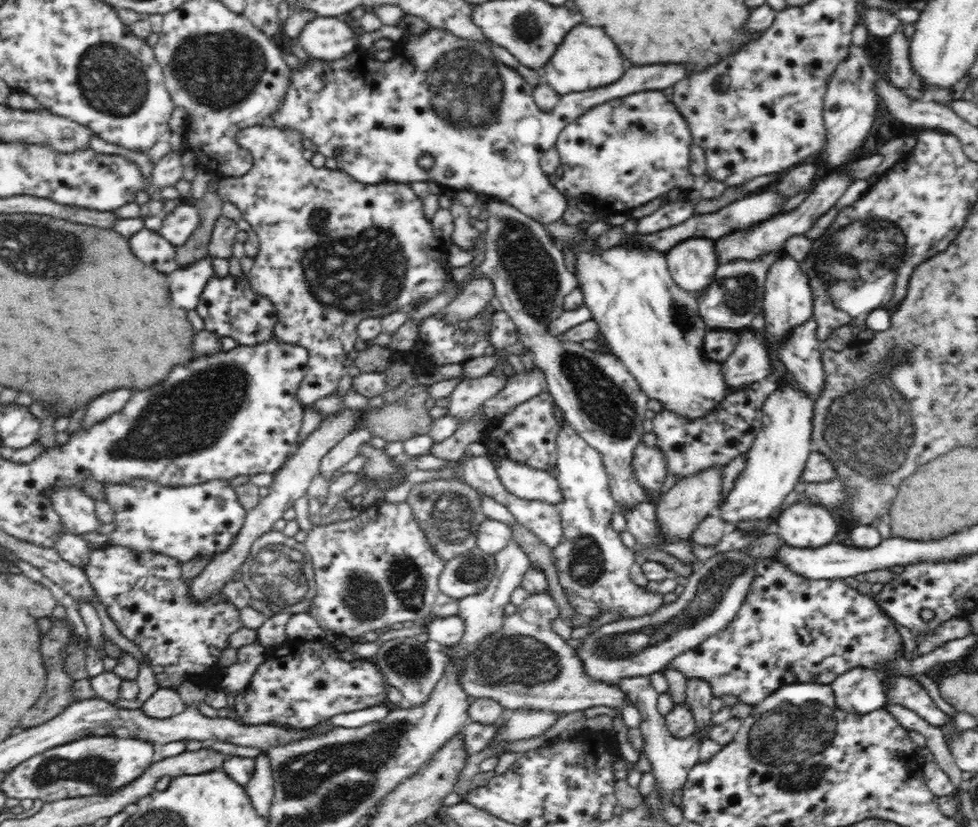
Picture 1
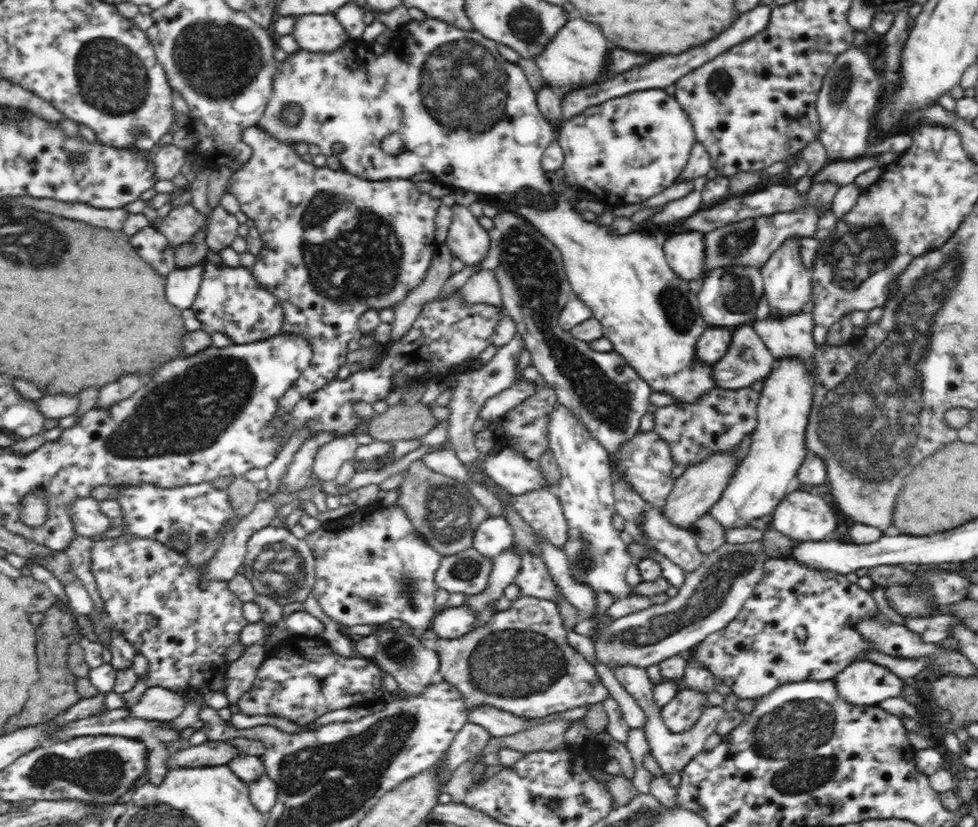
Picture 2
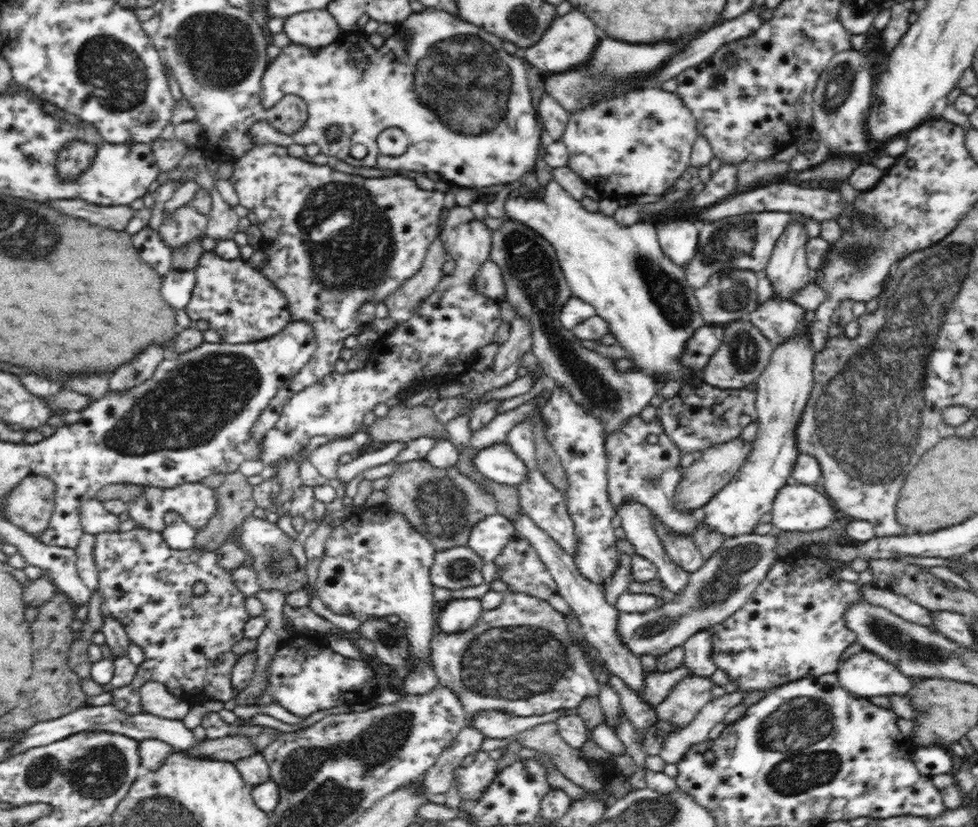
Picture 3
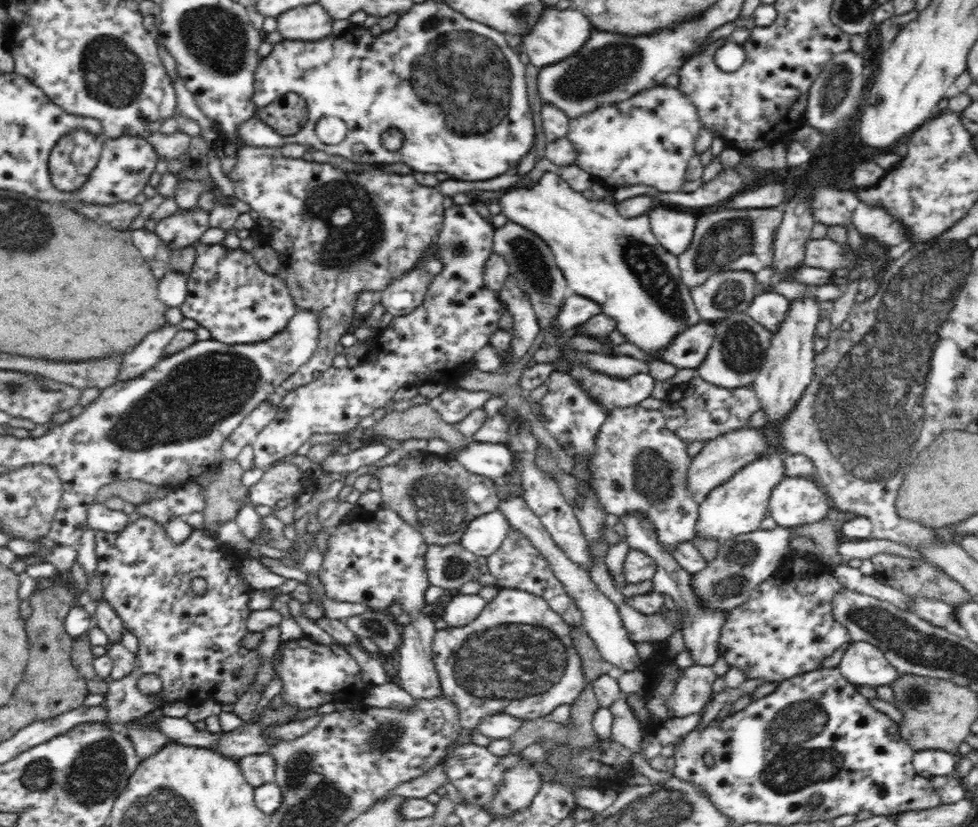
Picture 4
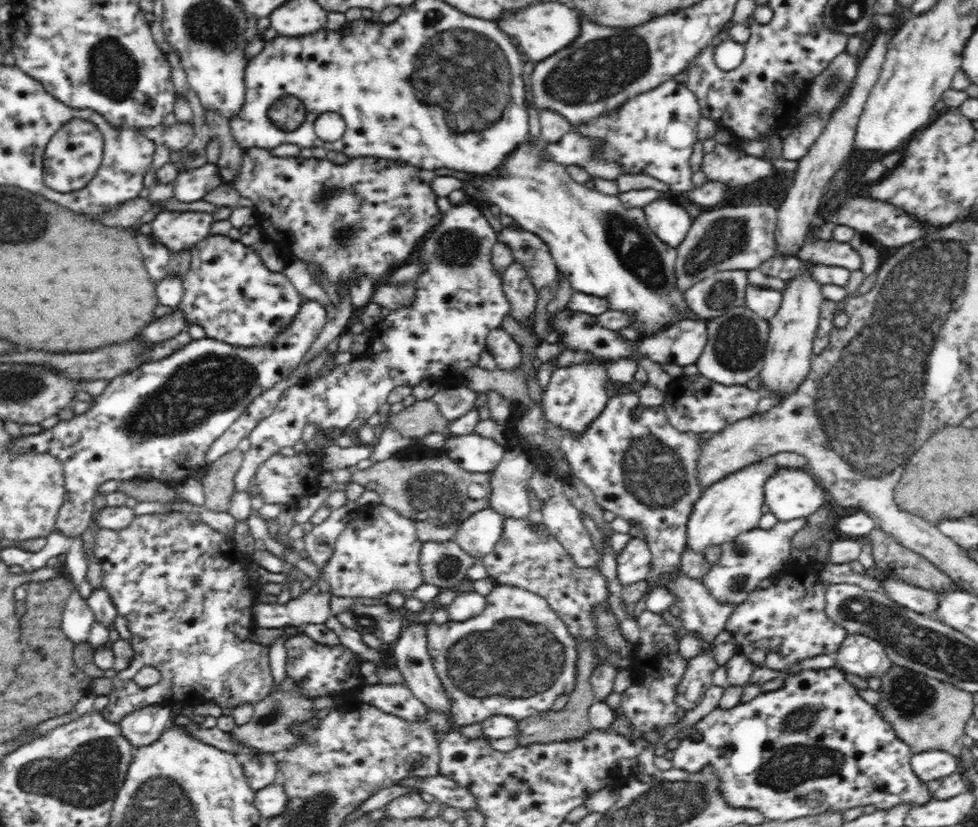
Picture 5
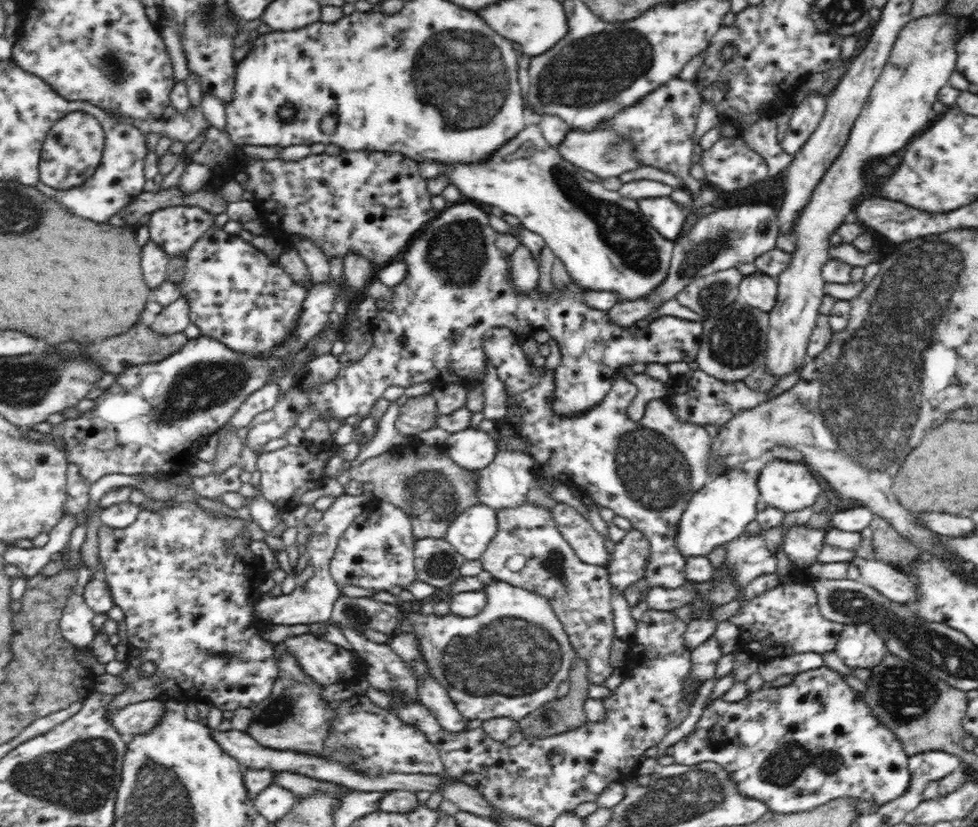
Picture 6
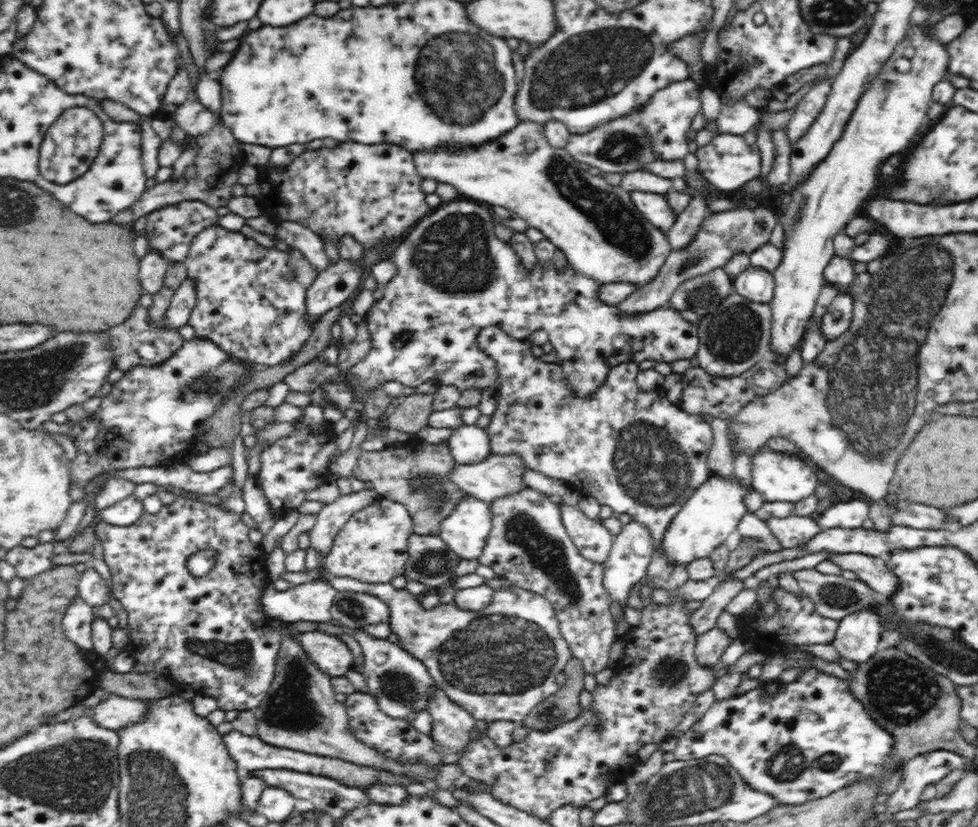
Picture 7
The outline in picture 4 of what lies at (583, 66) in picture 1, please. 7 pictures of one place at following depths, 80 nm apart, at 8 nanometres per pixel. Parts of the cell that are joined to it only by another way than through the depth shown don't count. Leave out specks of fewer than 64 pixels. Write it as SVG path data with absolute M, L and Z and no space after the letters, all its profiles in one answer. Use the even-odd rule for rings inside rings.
M546 6L546 10L534 22L534 28L522 36L520 52L525 60L540 69L563 62L581 52L584 42L590 38L592 24L582 12L568 8L558 10L555 6Z

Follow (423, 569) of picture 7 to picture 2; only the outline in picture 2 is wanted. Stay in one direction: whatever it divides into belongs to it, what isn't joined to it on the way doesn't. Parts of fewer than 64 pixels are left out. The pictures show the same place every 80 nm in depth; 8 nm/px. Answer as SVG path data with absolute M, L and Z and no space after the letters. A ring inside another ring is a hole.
M471 547L456 555L442 556L434 580L449 593L477 595L487 587L491 567L491 560Z

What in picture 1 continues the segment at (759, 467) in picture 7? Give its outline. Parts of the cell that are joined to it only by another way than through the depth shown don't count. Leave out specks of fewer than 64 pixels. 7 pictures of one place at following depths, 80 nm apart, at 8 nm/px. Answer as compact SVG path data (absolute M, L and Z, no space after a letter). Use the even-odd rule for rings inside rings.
M802 500L780 512L775 521L775 532L787 546L816 549L834 543L837 524L829 510Z

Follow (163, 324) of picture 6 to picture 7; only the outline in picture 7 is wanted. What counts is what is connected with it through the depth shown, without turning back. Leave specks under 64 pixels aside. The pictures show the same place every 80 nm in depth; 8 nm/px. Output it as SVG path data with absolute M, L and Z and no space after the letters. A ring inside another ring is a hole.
M186 278L171 296L171 302L165 312L165 328L177 330L186 326L194 305L196 304L195 286L191 278Z

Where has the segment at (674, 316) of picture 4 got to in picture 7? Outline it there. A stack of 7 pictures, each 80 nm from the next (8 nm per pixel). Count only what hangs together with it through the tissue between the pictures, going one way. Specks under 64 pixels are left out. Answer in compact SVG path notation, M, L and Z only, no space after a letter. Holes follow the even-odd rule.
M521 121L518 126L514 126L510 132L506 132L504 136L498 136L496 140L492 142L486 142L482 146L474 146L474 148L466 148L466 150L460 150L460 152L446 152L446 150L416 150L412 152L412 157L414 157L414 164L418 174L422 178L430 178L437 180L439 183L451 184L458 189L460 194L464 194L466 198L474 198L474 202L488 202L492 206L500 206L508 209L510 213L517 214L518 217L526 220L526 224L530 228L535 228L539 230L546 239L550 240L554 244L555 248L559 248L564 252L567 258L567 266L572 270L575 270L578 274L583 274L592 280L595 280L598 284L612 284L612 282L632 282L639 289L648 284L650 280L654 280L654 276L658 276L660 268L664 266L666 258L673 251L668 242L668 237L666 234L656 228L644 215L642 212L636 208L633 200L630 198L630 193L626 192L621 185L613 186L608 184L608 182L600 175L592 175L588 170L582 168L582 164L577 160L574 160L570 156L565 148L553 147L546 138L543 131L542 124L538 124L532 121Z

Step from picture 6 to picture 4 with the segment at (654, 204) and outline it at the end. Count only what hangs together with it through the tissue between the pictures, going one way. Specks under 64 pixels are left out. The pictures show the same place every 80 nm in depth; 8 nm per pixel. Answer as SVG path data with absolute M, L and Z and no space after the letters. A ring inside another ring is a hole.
M655 204L647 215L654 236L668 252L678 257L690 246L697 220L694 211Z

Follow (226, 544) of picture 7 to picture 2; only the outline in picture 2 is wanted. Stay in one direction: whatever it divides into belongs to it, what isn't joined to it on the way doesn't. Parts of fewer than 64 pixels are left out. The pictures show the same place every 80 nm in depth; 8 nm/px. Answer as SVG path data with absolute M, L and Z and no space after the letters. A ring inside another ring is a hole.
M124 534L119 538L100 539L95 542L91 551L91 567L94 580L96 581L96 586L101 594L104 611L106 611L106 615L109 616L109 620L114 623L115 630L119 630L123 634L123 637L130 641L130 644L132 644L137 652L146 656L149 662L147 666L147 678L141 680L138 679L138 684L136 684L130 692L124 692L124 694L121 694L127 703L125 708L134 706L142 698L142 694L144 694L146 688L154 686L167 688L181 694L189 689L197 690L202 695L210 690L225 692L225 677L230 662L225 659L224 652L230 648L231 644L239 641L240 631L248 624L243 615L243 602L240 602L240 600L236 598L236 595L228 588L226 580L210 580L210 586L208 586L208 588L200 589L199 580L201 579L207 564L202 564L200 568L192 568L189 564L187 564L187 556L184 552L168 549L168 547L152 539L142 539L134 537L134 535Z

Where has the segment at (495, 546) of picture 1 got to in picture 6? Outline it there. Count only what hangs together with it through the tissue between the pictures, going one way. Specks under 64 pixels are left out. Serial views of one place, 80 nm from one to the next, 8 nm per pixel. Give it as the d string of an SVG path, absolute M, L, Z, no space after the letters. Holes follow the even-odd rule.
M479 502L450 522L445 540L467 560L478 560L498 530L496 510Z

